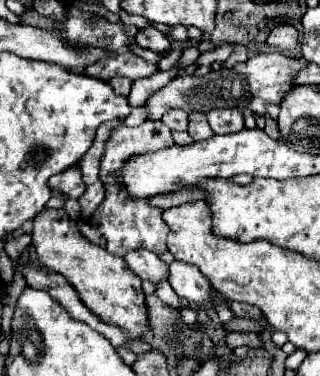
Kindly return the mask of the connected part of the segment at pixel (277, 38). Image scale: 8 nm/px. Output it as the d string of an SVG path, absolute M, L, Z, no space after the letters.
M280 23L270 31L266 43L278 51L290 51L298 45L298 31L290 23Z

